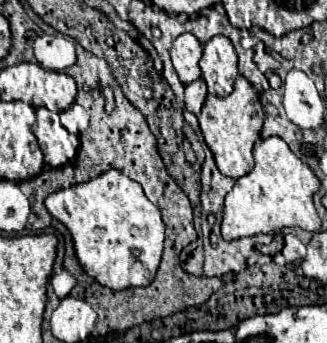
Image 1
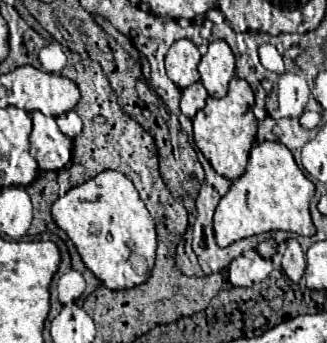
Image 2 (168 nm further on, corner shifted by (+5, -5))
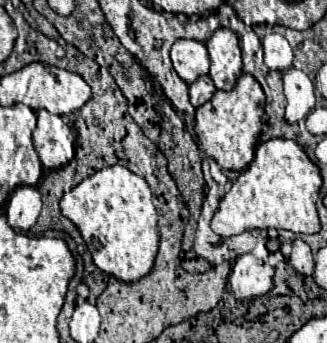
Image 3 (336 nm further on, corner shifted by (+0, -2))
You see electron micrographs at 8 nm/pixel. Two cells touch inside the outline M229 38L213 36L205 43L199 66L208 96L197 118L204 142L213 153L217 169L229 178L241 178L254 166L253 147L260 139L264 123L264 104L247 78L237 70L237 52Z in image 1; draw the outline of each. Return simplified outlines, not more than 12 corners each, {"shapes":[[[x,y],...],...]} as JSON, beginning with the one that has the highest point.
{"shapes":[[[229,38],[205,43],[199,66],[208,94],[229,96],[237,52]],[[238,75],[229,96],[208,94],[198,123],[217,169],[254,166],[264,104]]]}

